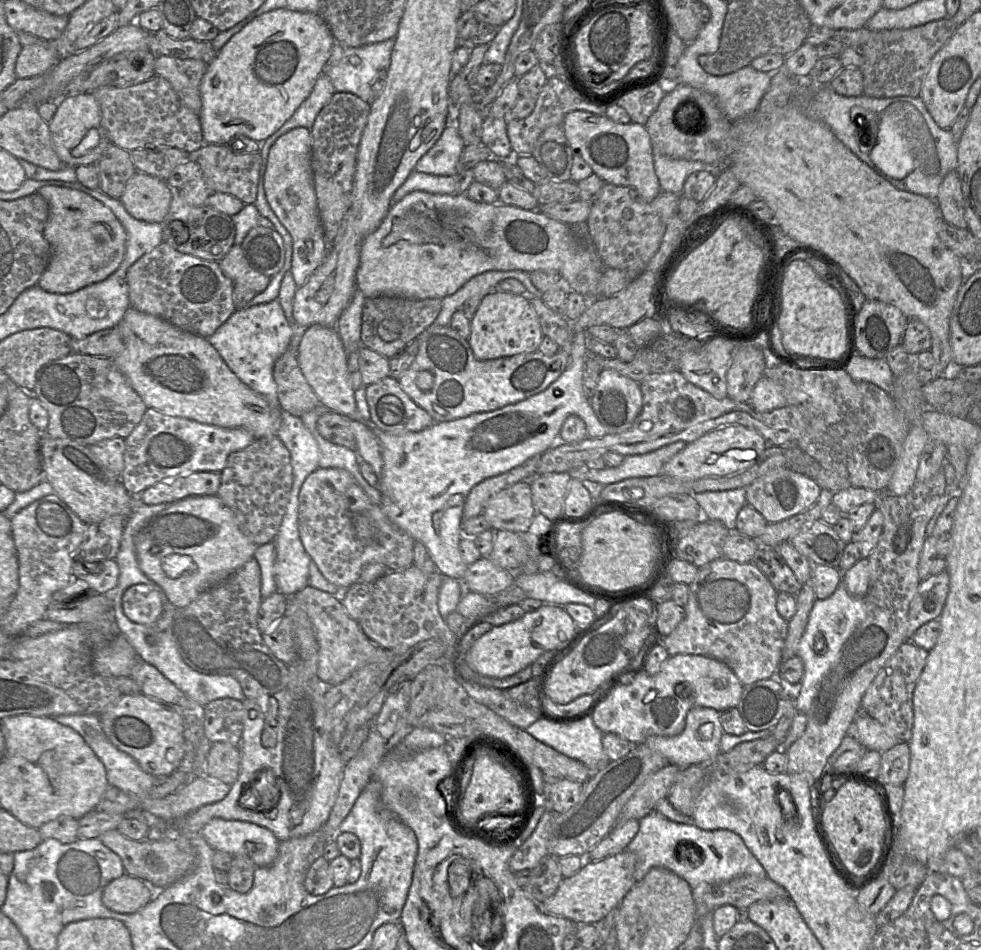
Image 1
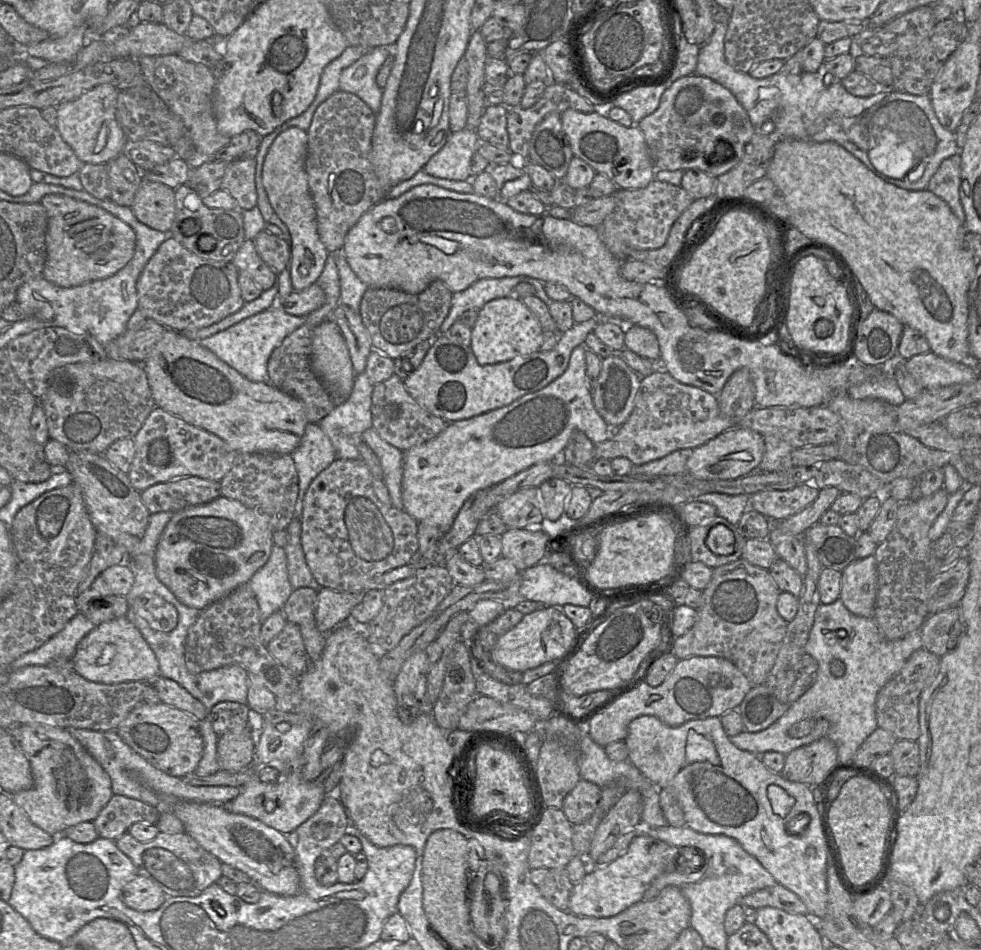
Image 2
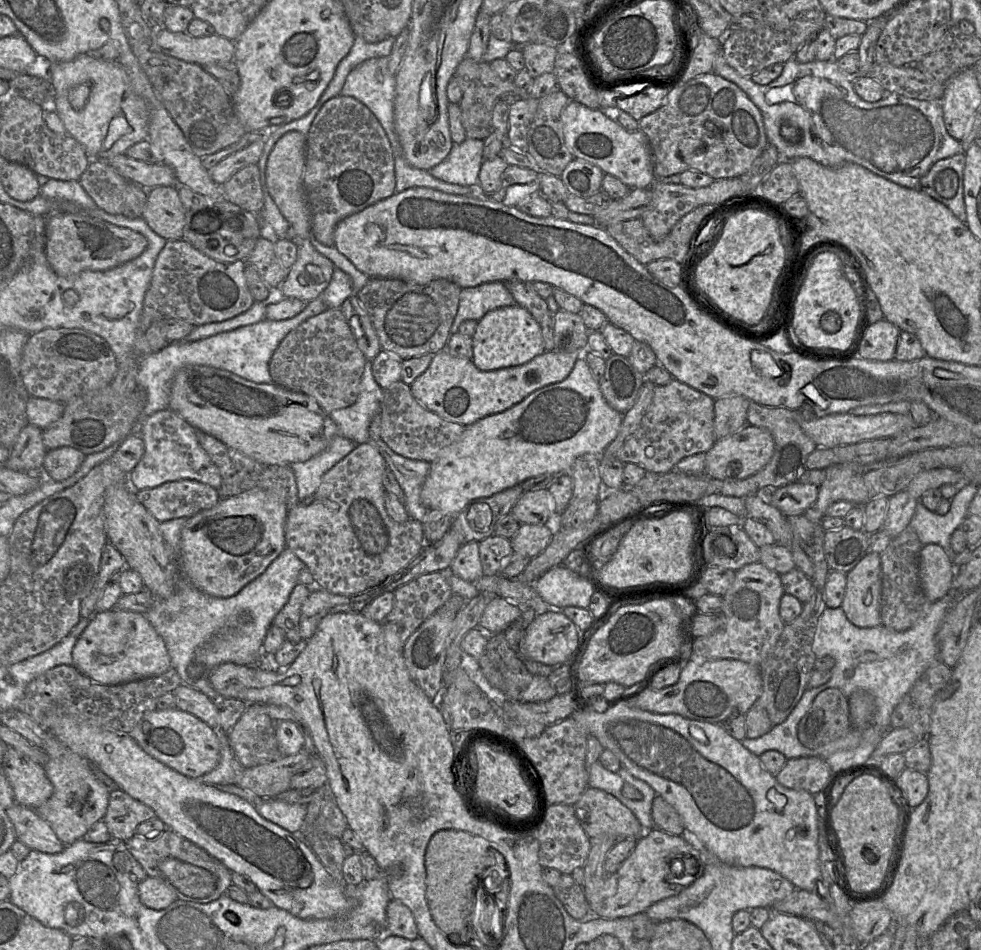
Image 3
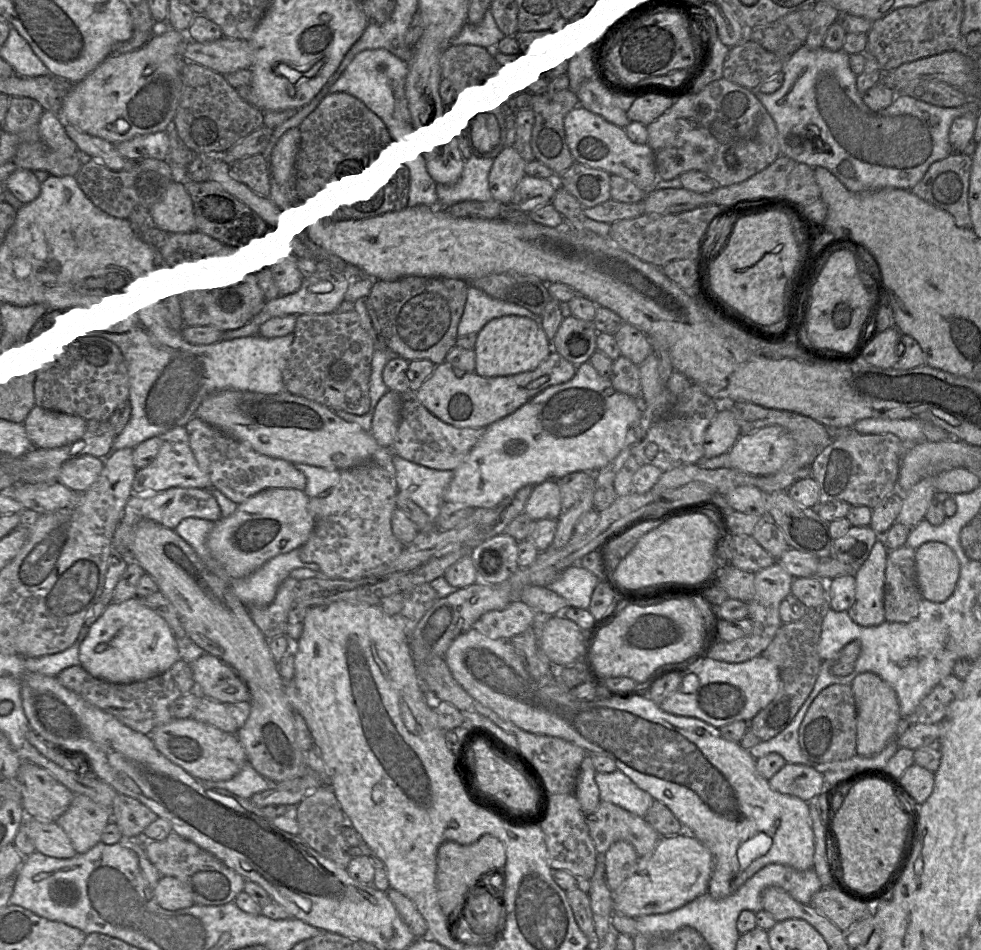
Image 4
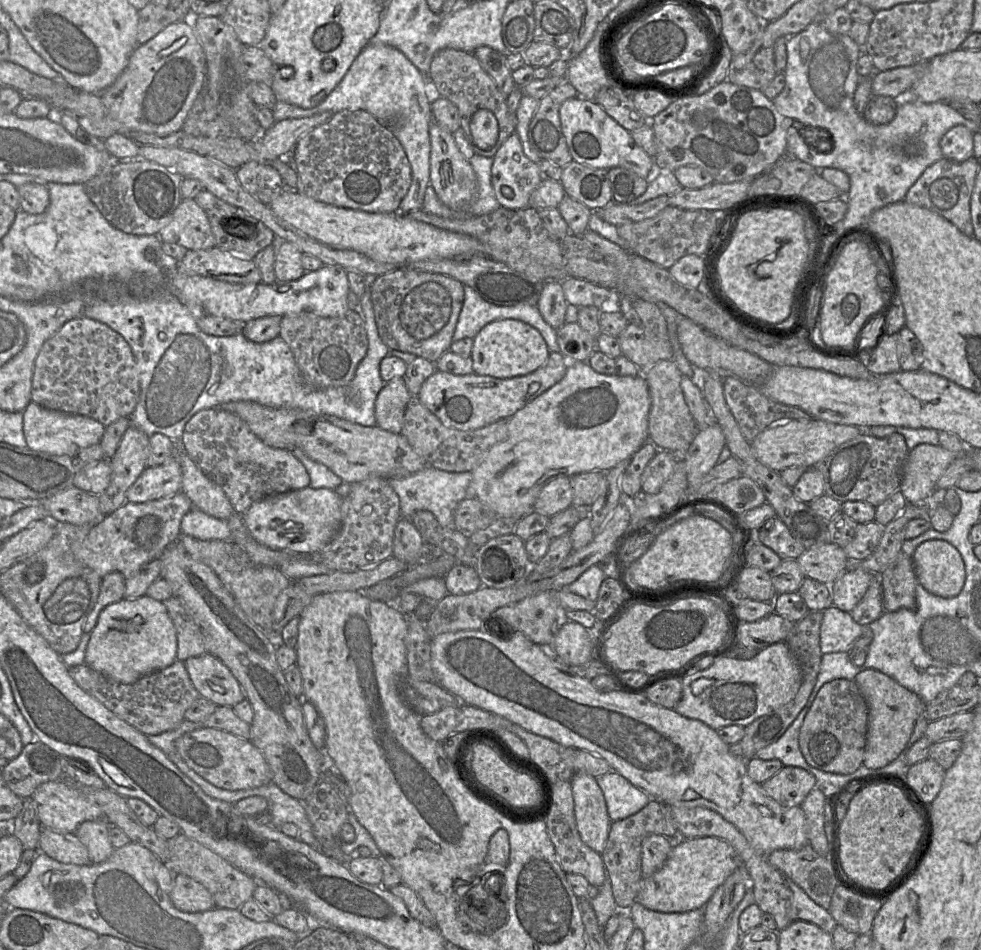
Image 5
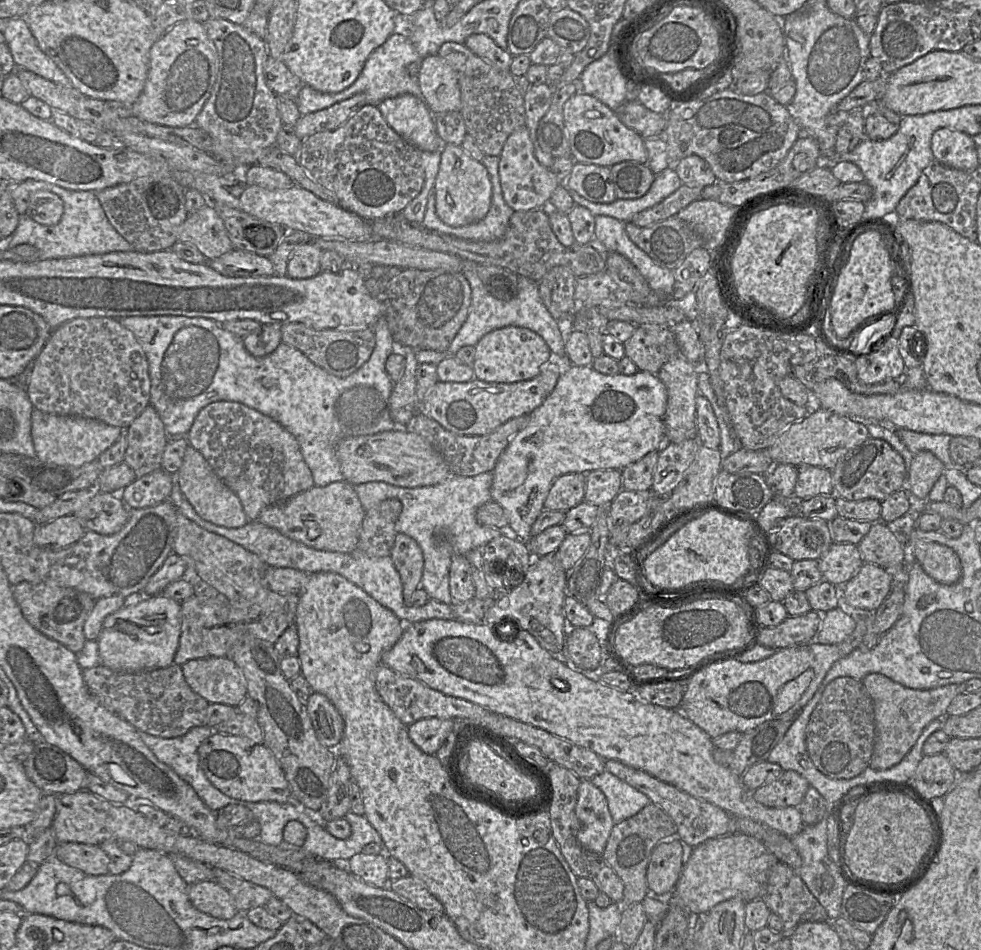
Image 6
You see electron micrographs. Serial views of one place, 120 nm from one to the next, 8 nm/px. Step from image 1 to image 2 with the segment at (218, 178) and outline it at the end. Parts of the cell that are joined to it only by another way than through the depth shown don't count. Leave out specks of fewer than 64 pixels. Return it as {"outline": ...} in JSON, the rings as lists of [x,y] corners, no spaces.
{"outline":[[[255,157],[234,159],[226,167],[221,188],[237,201],[242,211],[252,209],[257,204],[255,173]]]}

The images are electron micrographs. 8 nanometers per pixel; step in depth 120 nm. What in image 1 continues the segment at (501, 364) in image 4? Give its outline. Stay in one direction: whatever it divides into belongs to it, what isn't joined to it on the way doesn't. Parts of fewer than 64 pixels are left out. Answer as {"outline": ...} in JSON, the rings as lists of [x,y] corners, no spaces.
{"outline":[[[493,290],[484,295],[470,320],[471,333],[467,339],[474,357],[489,360],[519,353],[535,352],[544,334],[536,311],[527,295]]]}

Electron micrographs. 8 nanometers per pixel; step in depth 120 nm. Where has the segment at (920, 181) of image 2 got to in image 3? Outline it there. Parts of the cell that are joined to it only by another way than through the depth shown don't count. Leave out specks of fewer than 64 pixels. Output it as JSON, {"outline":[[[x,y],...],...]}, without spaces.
{"outline":[[[721,47],[713,63],[713,72],[740,87],[748,95],[750,100],[759,108],[763,117],[768,142],[777,148],[783,160],[806,157],[826,167],[839,167],[846,163],[855,163],[900,186],[909,189],[918,189],[921,178],[930,170],[933,164],[941,159],[949,158],[962,152],[962,143],[951,137],[945,127],[941,100],[918,100],[908,98],[897,93],[887,93],[885,97],[877,102],[866,102],[857,95],[853,88],[852,77],[840,70],[836,60],[837,59],[826,61],[814,60],[807,63],[799,63],[795,57],[793,57],[784,63],[783,71],[776,80],[768,85],[759,85],[753,82],[751,77],[742,76],[729,66],[723,55],[723,47]]]}

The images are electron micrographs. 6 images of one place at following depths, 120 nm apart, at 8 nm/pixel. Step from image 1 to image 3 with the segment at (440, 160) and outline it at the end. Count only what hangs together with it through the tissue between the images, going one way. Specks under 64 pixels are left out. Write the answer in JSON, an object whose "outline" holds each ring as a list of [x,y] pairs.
{"outline":[[[467,138],[461,144],[453,143],[448,156],[428,172],[447,183],[470,186],[478,184],[483,159],[483,141]]]}

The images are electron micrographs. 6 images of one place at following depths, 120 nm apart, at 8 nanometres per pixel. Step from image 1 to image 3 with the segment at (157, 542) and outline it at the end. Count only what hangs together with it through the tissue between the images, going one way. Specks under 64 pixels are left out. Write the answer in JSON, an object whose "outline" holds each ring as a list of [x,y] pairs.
{"outline":[[[248,490],[221,498],[212,508],[188,518],[181,531],[179,569],[202,592],[226,598],[235,595],[260,576],[286,548],[285,523],[289,509],[278,497],[265,490]]]}

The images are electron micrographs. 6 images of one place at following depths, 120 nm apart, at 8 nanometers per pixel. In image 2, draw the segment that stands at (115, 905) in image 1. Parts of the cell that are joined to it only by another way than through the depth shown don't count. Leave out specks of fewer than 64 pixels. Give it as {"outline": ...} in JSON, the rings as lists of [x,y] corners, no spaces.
{"outline":[[[136,876],[125,884],[122,899],[126,906],[137,911],[158,909],[167,899],[162,889],[144,876]]]}

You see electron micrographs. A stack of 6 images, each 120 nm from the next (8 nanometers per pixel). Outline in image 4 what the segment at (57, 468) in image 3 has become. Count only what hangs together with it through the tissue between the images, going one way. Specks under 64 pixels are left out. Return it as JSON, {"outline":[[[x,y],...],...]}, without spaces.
{"outline":[[[79,454],[66,460],[57,472],[57,481],[76,492],[86,491],[99,477],[104,460]]]}

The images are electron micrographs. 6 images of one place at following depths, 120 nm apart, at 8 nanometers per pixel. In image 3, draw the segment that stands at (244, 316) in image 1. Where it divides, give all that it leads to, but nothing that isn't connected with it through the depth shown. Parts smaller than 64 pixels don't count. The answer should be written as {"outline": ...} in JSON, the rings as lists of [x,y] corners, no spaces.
{"outline":[[[320,294],[316,299],[307,302],[297,315],[283,320],[263,318],[257,323],[222,332],[198,341],[179,341],[168,343],[158,352],[144,357],[138,367],[137,385],[147,394],[147,403],[142,420],[155,412],[168,409],[170,387],[176,373],[188,366],[203,365],[229,371],[241,378],[258,384],[271,384],[268,364],[281,340],[306,319],[325,311],[327,304]]]}

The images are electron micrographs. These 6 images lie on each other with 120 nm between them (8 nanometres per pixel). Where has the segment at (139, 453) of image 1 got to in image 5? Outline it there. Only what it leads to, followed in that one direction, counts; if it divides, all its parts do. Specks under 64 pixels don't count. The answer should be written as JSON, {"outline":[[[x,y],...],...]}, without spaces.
{"outline":[[[177,455],[162,465],[147,467],[126,492],[127,501],[144,503],[181,491],[182,470]]]}

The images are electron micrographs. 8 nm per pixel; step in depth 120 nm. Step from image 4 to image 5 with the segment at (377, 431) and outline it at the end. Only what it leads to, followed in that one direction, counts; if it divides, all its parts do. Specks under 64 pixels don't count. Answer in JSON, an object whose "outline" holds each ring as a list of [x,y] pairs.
{"outline":[[[403,377],[385,382],[374,404],[376,425],[393,433],[401,433],[405,410],[411,397]]]}

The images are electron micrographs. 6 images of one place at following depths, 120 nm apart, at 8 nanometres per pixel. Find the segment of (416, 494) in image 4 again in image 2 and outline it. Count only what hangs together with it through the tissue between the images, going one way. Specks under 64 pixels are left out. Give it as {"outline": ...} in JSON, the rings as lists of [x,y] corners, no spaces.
{"outline":[[[373,427],[362,433],[362,441],[380,460],[383,471],[382,480],[389,491],[391,505],[399,510],[404,510],[402,499],[404,452],[383,440]]]}

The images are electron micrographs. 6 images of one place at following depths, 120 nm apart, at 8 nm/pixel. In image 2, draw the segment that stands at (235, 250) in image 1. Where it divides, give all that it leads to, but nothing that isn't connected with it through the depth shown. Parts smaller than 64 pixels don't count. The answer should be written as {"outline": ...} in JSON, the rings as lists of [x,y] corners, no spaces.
{"outline":[[[244,240],[232,263],[239,272],[248,273],[262,290],[270,289],[276,281],[277,274],[259,257],[253,240]]]}

